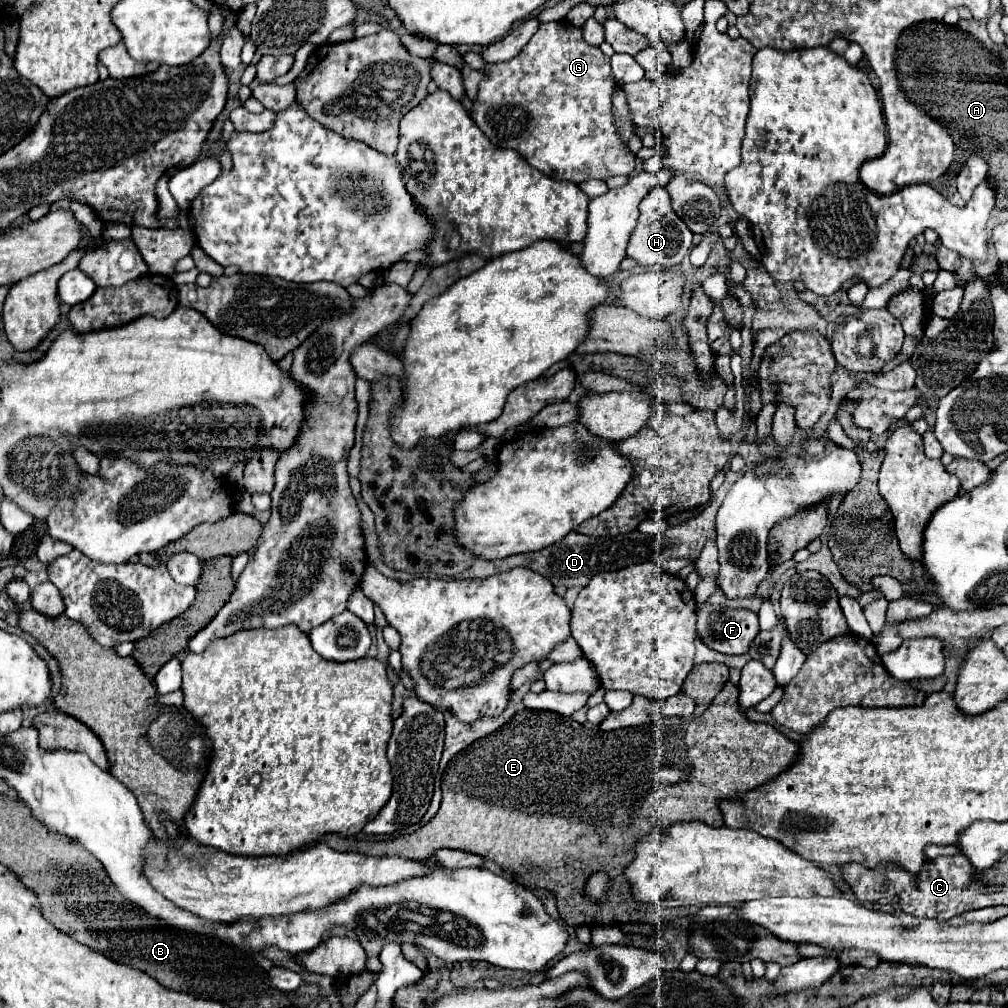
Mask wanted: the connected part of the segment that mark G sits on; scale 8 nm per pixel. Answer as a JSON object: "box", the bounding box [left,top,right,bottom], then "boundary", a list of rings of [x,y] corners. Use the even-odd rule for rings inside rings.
{"box":[465,20,635,184],"boundary":[[[567,20],[547,22],[541,24],[527,46],[507,62],[487,64],[483,62],[481,52],[475,50],[465,54],[465,62],[483,74],[477,98],[473,100],[471,118],[495,146],[519,152],[531,166],[553,180],[579,184],[589,178],[607,180],[611,176],[629,176],[633,172],[635,156],[625,150],[625,142],[621,140],[613,118],[611,98],[617,84],[611,78],[609,56],[599,48],[589,46],[583,40],[581,28]]]}

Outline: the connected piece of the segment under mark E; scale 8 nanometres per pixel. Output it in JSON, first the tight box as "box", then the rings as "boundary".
{"box":[319,682,797,886],"boundary":[[[727,682],[725,688],[715,696],[715,700],[709,704],[709,708],[697,718],[697,716],[673,716],[673,718],[663,718],[659,722],[649,722],[637,728],[621,728],[621,730],[613,730],[613,732],[601,732],[599,728],[591,728],[591,726],[583,726],[577,724],[573,718],[567,716],[559,716],[555,712],[547,712],[547,710],[527,710],[521,704],[521,692],[513,690],[509,696],[509,704],[503,710],[503,714],[495,716],[495,718],[479,718],[475,722],[459,722],[453,714],[449,714],[449,710],[443,712],[445,716],[445,750],[443,750],[443,760],[447,760],[447,768],[443,772],[441,778],[441,788],[443,788],[443,802],[439,812],[435,814],[435,818],[425,824],[421,830],[417,830],[415,834],[409,836],[401,836],[397,840],[391,842],[371,842],[371,840],[345,840],[339,834],[327,834],[323,836],[319,842],[327,842],[331,848],[337,848],[339,852],[363,852],[367,856],[405,856],[405,858],[413,858],[413,860],[425,860],[429,856],[433,856],[439,848],[457,848],[457,850],[465,850],[465,852],[475,852],[483,858],[489,858],[493,862],[497,862],[499,866],[503,866],[505,870],[509,870],[511,874],[519,874],[521,882],[525,886],[531,886],[531,882],[563,882],[563,878],[567,878],[567,882],[575,882],[575,886],[579,886],[579,878],[589,878],[595,872],[605,872],[611,882],[615,884],[619,876],[623,876],[621,872],[625,870],[625,866],[629,864],[629,860],[633,858],[631,848],[635,846],[637,838],[649,834],[655,826],[673,826],[677,822],[691,822],[691,820],[701,820],[709,826],[721,826],[723,824],[723,816],[721,810],[717,806],[717,802],[725,796],[739,796],[743,792],[749,792],[751,788],[757,788],[763,782],[773,780],[775,776],[779,776],[783,770],[787,770],[787,766],[793,764],[793,758],[797,756],[797,744],[791,742],[789,738],[785,738],[781,732],[777,732],[773,726],[769,724],[755,724],[749,722],[737,706],[737,686],[733,682]]]}

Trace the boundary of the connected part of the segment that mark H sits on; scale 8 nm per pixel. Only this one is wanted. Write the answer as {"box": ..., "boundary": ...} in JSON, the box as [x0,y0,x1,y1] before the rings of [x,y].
{"box":[627,186,693,270],"boundary":[[[655,186],[647,198],[639,204],[639,220],[631,234],[627,256],[635,258],[641,266],[659,266],[663,270],[679,264],[691,250],[693,232],[683,224],[683,220],[671,210],[671,198],[665,186]]]}

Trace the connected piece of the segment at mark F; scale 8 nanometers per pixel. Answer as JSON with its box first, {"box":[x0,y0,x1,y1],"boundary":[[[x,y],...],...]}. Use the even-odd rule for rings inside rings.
{"box":[697,604,759,654],"boundary":[[[697,604],[697,634],[703,644],[721,654],[747,654],[749,644],[759,634],[757,614],[751,610]]]}

